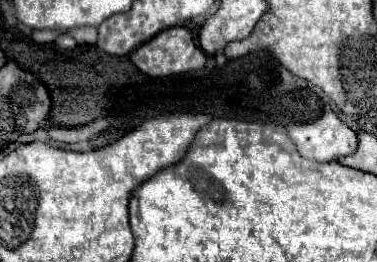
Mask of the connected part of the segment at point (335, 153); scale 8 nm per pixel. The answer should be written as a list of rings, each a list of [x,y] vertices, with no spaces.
[[[330,108],[308,124],[292,124],[288,136],[294,140],[298,152],[314,162],[336,162],[342,156],[356,152],[358,136],[348,128]]]

